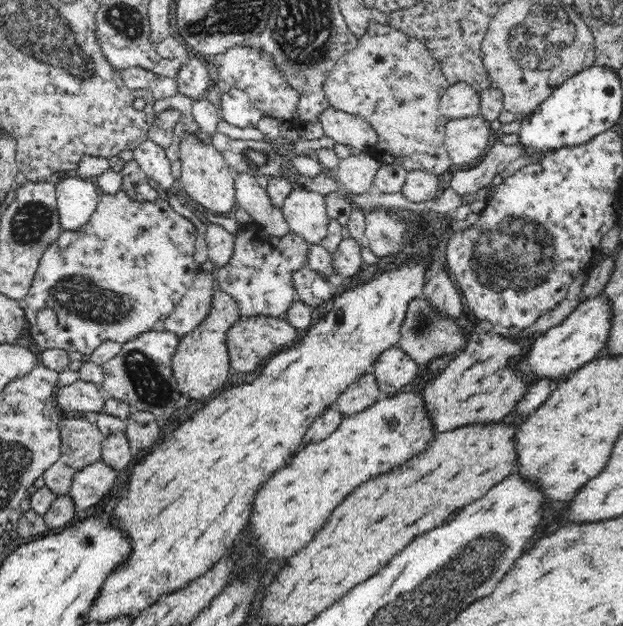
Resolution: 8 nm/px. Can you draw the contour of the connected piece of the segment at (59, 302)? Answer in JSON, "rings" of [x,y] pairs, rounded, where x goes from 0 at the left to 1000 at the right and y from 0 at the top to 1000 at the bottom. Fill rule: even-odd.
{"rings":[[[196,304],[185,310],[164,310],[154,335],[148,340],[144,351],[132,364],[116,369],[101,367],[95,382],[74,396],[63,419],[59,433],[56,435],[53,452],[45,470],[30,481],[47,511],[45,530],[48,534],[51,553],[59,559],[101,556],[109,562],[128,562],[128,565],[146,567],[167,545],[201,548],[207,543],[215,543],[230,530],[258,526],[258,516],[276,502],[283,484],[289,482],[289,478],[302,466],[302,462],[311,450],[313,438],[318,433],[318,422],[310,414],[311,399],[315,396],[315,367],[311,356],[302,348],[289,345],[289,342],[283,340],[283,337],[273,331],[268,313],[258,315],[247,323],[230,324],[213,321]],[[66,492],[80,492],[80,495],[90,498],[90,505],[93,505],[90,524],[74,527],[74,530],[64,530],[64,527],[61,527],[58,502],[64,498]]]}

